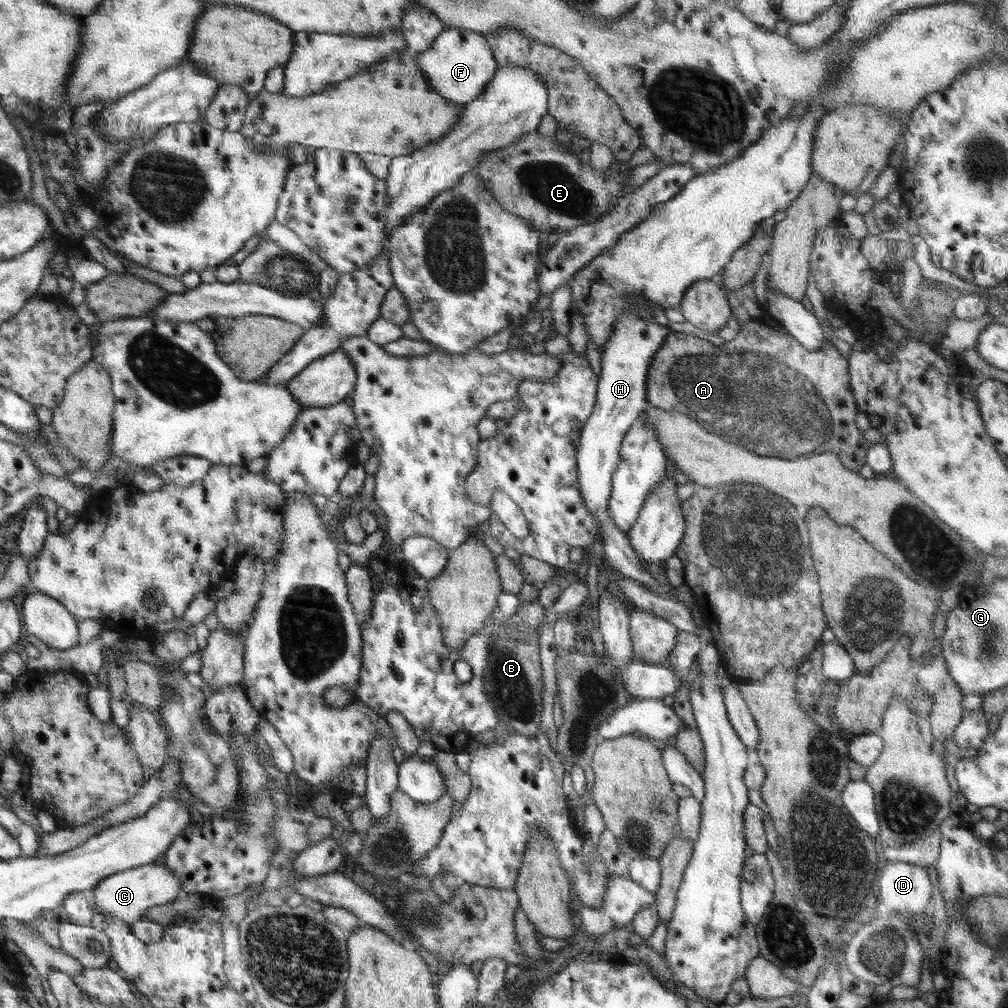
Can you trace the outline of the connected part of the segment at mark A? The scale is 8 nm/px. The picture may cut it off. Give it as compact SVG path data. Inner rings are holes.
M753 281L743 284L742 287L734 289L733 292L726 291L725 293L729 300L731 311L733 312L732 315L736 317L739 326L738 334L734 337L734 340L730 340L730 342L724 344L714 344L708 340L700 340L700 338L696 338L696 336L693 335L684 336L682 332L678 331L674 332L674 334L666 335L666 342L663 342L662 346L656 351L648 367L646 400L649 406L662 408L662 410L666 411L680 412L692 418L707 432L719 436L722 440L726 440L731 444L742 446L748 451L761 456L795 460L796 458L814 454L833 453L840 458L842 465L848 468L848 470L858 471L862 468L862 466L865 465L866 456L872 444L864 439L862 432L855 424L858 408L856 408L854 395L852 395L852 387L850 387L849 365L847 364L847 360L842 357L834 345L827 340L824 341L821 349L815 351L805 349L803 344L800 344L799 340L796 340L784 327L778 325L774 321L774 318L770 315L765 306L758 303L756 297L754 297Z

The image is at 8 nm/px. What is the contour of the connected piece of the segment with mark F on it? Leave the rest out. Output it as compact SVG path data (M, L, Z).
M462 27L442 31L426 52L416 55L416 64L426 75L432 90L446 100L464 105L483 93L498 70L494 53L482 34Z

